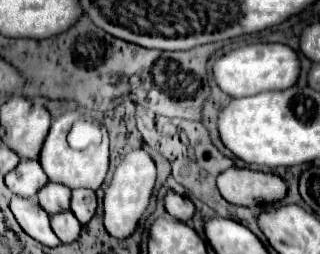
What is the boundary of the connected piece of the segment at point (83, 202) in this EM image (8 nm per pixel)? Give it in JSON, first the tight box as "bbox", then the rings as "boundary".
{"bbox":[70,188,96,224],"boundary":[[[74,188],[70,210],[80,220],[80,224],[86,224],[96,212],[96,194],[90,188]]]}

